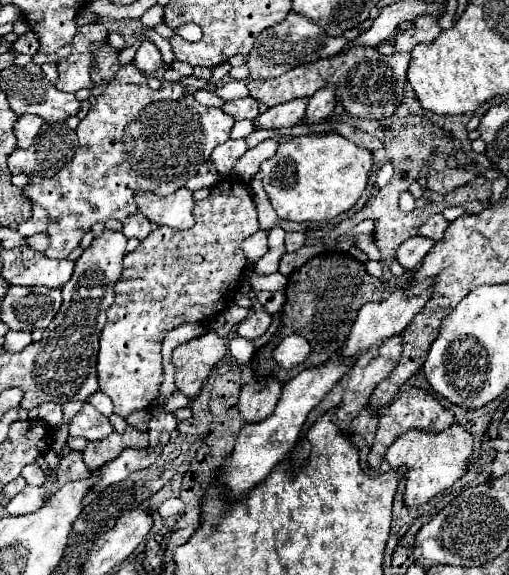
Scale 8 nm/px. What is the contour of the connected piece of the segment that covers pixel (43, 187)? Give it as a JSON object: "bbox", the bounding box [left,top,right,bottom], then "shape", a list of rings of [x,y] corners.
{"bbox":[22,64,234,258],"shape":[[[124,64],[124,66],[118,70],[116,78],[112,78],[112,80],[108,82],[104,94],[96,96],[96,104],[92,104],[92,108],[90,108],[90,112],[86,114],[86,118],[80,120],[80,124],[78,124],[78,128],[76,128],[78,146],[76,146],[74,158],[72,158],[56,176],[52,176],[52,178],[30,176],[30,182],[22,188],[22,192],[24,192],[24,196],[30,200],[30,204],[40,204],[40,206],[48,212],[46,236],[50,238],[50,246],[48,246],[48,250],[46,250],[44,254],[46,254],[48,258],[68,258],[68,254],[72,252],[72,248],[76,248],[76,246],[80,244],[82,236],[84,236],[96,222],[106,222],[106,220],[110,220],[110,218],[114,218],[114,220],[124,220],[124,218],[128,218],[130,214],[134,214],[134,212],[136,212],[136,202],[134,202],[132,198],[134,198],[136,188],[138,188],[138,190],[148,190],[148,192],[154,192],[154,194],[162,194],[162,196],[172,194],[174,190],[182,188],[188,178],[192,178],[194,174],[198,174],[200,164],[204,164],[204,162],[210,158],[212,150],[214,150],[218,144],[222,144],[222,142],[228,140],[230,130],[232,130],[232,124],[234,124],[234,118],[228,116],[228,114],[224,114],[220,108],[198,104],[194,96],[192,96],[192,92],[190,92],[182,82],[166,82],[162,88],[152,90],[152,88],[148,88],[148,84],[146,84],[146,74],[140,74],[140,70],[134,68],[134,64]]]}

